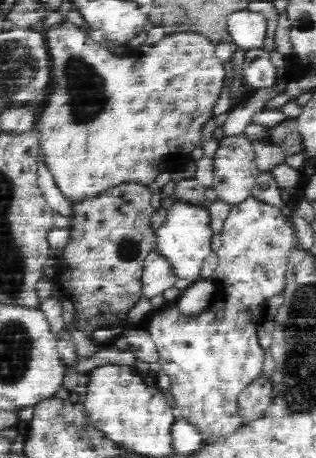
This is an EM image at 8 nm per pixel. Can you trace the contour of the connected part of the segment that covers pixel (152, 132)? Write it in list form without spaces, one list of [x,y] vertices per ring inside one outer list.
[[[68,19],[49,25],[43,33],[49,54],[51,74],[49,86],[46,90],[45,104],[37,112],[35,126],[39,131],[39,150],[43,156],[44,163],[59,188],[71,199],[71,202],[99,194],[101,190],[105,190],[105,188],[109,188],[113,184],[119,184],[119,182],[127,182],[127,180],[133,180],[138,182],[138,184],[148,186],[155,181],[160,172],[171,170],[180,164],[181,161],[179,161],[177,156],[191,153],[197,143],[202,142],[201,127],[212,117],[212,109],[226,79],[226,74],[223,71],[223,62],[215,55],[215,44],[209,38],[195,31],[172,32],[167,33],[162,40],[159,40],[153,46],[143,44],[138,49],[128,47],[123,52],[119,52],[119,50],[111,48],[109,44],[99,42],[98,33],[89,32],[87,28],[77,26],[75,22],[71,22]]]

